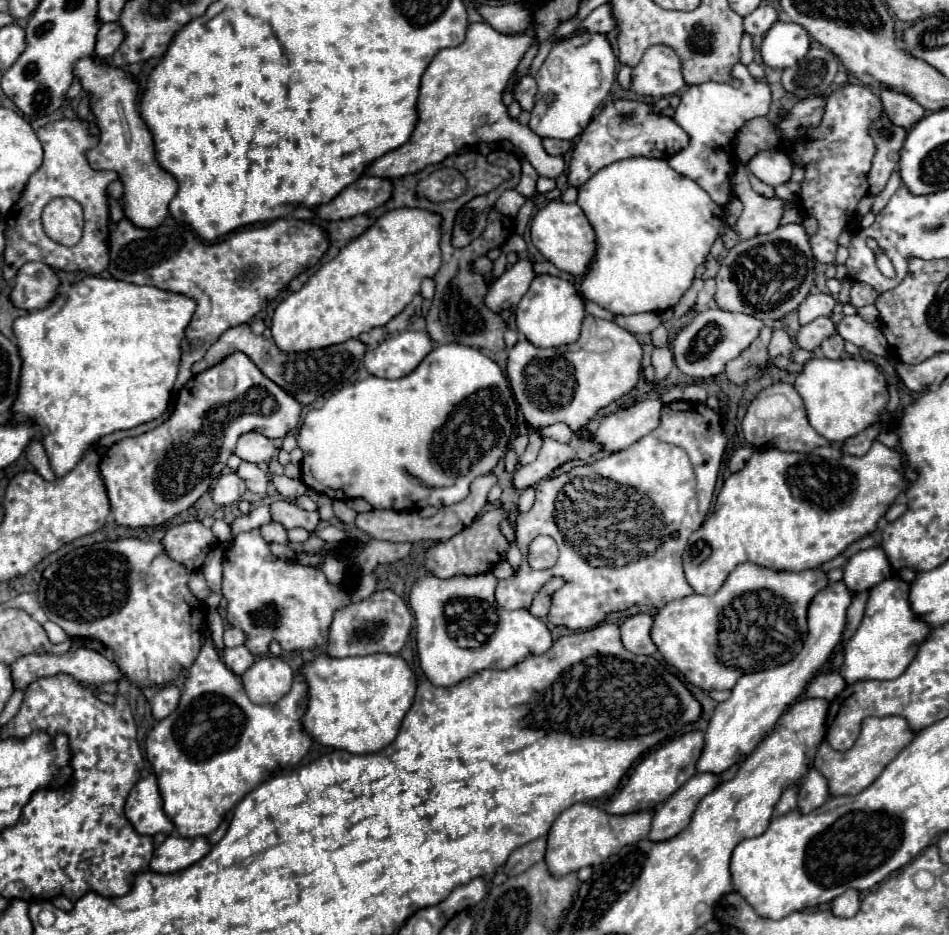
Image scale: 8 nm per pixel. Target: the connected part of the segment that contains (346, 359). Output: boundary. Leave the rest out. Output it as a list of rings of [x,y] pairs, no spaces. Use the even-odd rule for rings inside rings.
[[[248,323],[236,325],[232,329],[228,329],[208,351],[206,355],[192,365],[192,373],[198,375],[200,371],[220,363],[224,357],[228,357],[232,351],[242,351],[246,353],[254,365],[268,377],[272,379],[276,385],[280,385],[288,395],[292,395],[298,403],[308,405],[312,403],[316,397],[326,395],[328,391],[340,387],[360,365],[362,357],[364,357],[364,343],[360,343],[358,339],[348,339],[340,345],[332,345],[332,347],[324,347],[324,349],[314,349],[314,351],[302,351],[302,353],[284,353],[276,347],[274,341],[266,339],[264,335],[254,335],[248,327]]]

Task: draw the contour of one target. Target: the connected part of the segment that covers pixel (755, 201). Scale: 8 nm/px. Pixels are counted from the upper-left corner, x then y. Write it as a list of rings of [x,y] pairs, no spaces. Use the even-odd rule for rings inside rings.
[[[738,163],[734,169],[732,185],[734,185],[736,197],[744,205],[742,215],[738,217],[736,225],[732,225],[738,239],[744,241],[744,239],[752,239],[756,235],[766,235],[768,231],[774,231],[784,213],[784,201],[778,197],[766,199],[754,193],[748,183],[748,169],[742,163]],[[740,171],[744,171],[744,175],[740,175]]]

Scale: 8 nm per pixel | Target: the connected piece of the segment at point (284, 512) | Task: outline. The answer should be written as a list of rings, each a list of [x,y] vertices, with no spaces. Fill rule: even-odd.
[[[274,501],[270,505],[272,509],[272,519],[276,523],[282,523],[286,529],[294,529],[294,527],[302,527],[306,531],[314,531],[320,525],[320,517],[318,513],[308,513],[298,509],[292,501]]]

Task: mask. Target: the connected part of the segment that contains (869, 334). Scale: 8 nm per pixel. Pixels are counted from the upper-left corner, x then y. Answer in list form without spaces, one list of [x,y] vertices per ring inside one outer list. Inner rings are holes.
[[[850,315],[844,317],[838,325],[836,331],[842,339],[852,341],[854,345],[858,345],[860,349],[866,349],[878,357],[886,357],[888,355],[888,343],[882,335],[882,331],[878,327],[874,327],[872,323],[864,321],[858,315]]]

